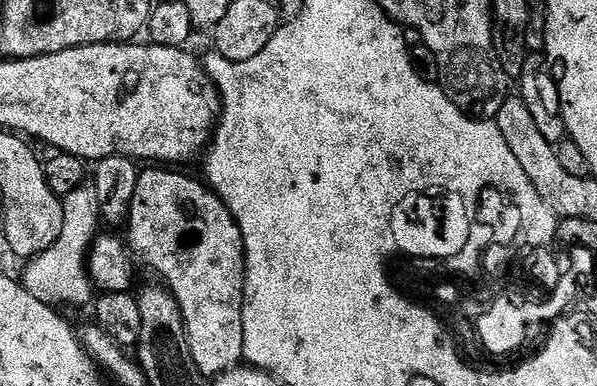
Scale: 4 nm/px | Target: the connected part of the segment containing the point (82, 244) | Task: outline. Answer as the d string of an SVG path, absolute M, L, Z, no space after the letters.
M71 218L64 219L61 226L61 238L49 250L39 256L30 257L27 269L21 275L22 283L39 300L45 300L55 306L59 304L87 304L93 300L93 285L89 275L89 253L93 236L79 229L79 224Z

